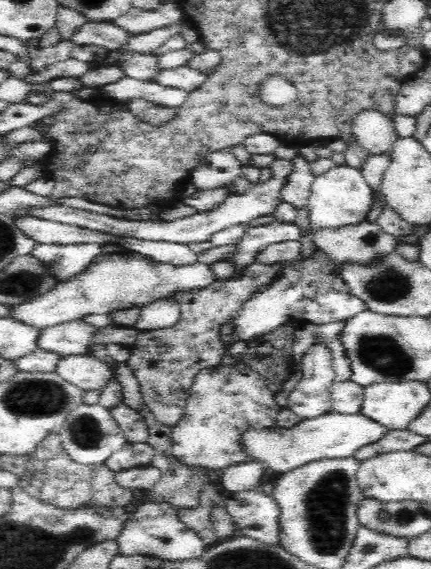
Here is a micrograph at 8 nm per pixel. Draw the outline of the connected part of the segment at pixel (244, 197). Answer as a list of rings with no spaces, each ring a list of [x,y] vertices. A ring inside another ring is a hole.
[[[276,158],[276,162],[270,166],[272,169],[271,177],[267,181],[256,183],[244,194],[230,195],[224,203],[221,203],[215,210],[208,213],[195,213],[183,219],[177,219],[172,222],[164,220],[152,220],[144,222],[142,220],[120,219],[108,215],[100,215],[94,212],[87,212],[76,208],[69,208],[58,204],[56,206],[38,206],[38,208],[28,208],[26,216],[78,226],[80,228],[89,228],[90,230],[99,230],[114,236],[123,236],[126,238],[137,238],[138,240],[153,240],[154,242],[177,242],[178,244],[188,244],[188,242],[206,242],[210,241],[214,233],[235,229],[246,228],[247,223],[255,218],[273,214],[280,204],[283,204],[282,190],[288,182],[290,172],[294,172],[294,163],[291,160],[282,160]]]

